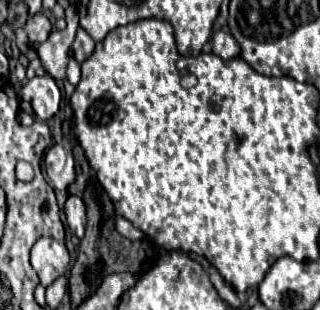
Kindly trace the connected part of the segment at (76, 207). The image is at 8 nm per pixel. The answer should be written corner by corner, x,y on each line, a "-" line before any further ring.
70,196
64,204
64,212
66,212
66,222
68,228
82,238
84,236
84,228
86,228
86,208
84,202
78,196

